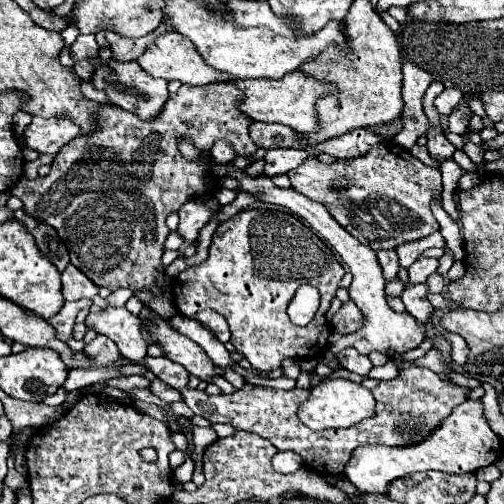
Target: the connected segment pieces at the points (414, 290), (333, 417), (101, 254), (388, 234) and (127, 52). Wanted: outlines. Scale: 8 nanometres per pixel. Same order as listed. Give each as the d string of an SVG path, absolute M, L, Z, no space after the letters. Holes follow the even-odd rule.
M417 283L417 285L409 285L401 295L401 299L407 307L407 313L411 313L415 319L423 321L425 325L427 325L429 313L433 311L433 305L427 299L427 293L429 293L427 283Z
M325 379L317 387L311 389L309 399L297 411L303 425L309 429L345 429L353 427L363 419L375 415L375 399L369 389L361 383L353 383L349 379Z
M211 83L211 85L203 85L203 87L199 87L199 85L181 85L177 93L169 95L165 107L163 107L161 113L159 113L157 117L153 117L153 119L139 119L135 113L129 113L129 111L125 111L125 109L121 109L121 107L117 107L117 105L111 105L111 103L99 105L97 117L95 117L95 119L97 119L97 121L95 121L95 131L81 133L81 135L77 135L77 137L73 139L73 143L67 143L65 147L61 147L61 151L59 151L57 157L53 159L53 165L51 165L51 171L49 171L47 177L37 177L37 179L33 179L33 181L27 179L27 177L21 177L21 179L17 181L17 187L11 189L11 193L17 195L17 197L23 201L23 209L25 209L31 217L35 217L35 219L39 219L39 221L43 221L43 223L47 223L47 225L53 225L53 227L57 229L59 237L67 243L67 249L69 249L69 255L71 255L71 263L77 265L93 283L97 283L99 287L101 287L101 285L107 285L109 289L117 289L117 287L127 287L127 289L133 289L133 291L135 291L135 289L149 289L151 293L161 295L161 293L163 293L163 289L161 289L163 271L159 269L159 265L161 265L161 255L163 255L163 243L165 243L165 239L167 239L167 235L169 235L169 229L167 229L167 225L165 225L165 219L167 219L169 213L179 211L181 205L185 205L191 197L203 197L203 195L209 195L209 197L211 197L211 195L217 193L217 189L219 189L219 179L217 179L217 177L209 171L209 167L207 167L207 165L209 165L207 161L209 161L209 153L211 153L213 143L215 143L215 141L229 141L229 143L233 145L237 157L249 157L249 159L255 157L257 145L255 145L255 143L251 141L251 137L249 137L249 127L251 127L253 119L247 117L247 115L239 109L239 105L243 103L243 99L245 99L245 93L243 93L237 85L233 85L233 83ZM181 141L191 141L197 149L201 149L201 157L205 157L205 159L201 159L201 161L187 161L187 159L181 155L181 151L179 151L179 143L181 143Z
M393 141L385 143L385 147L373 147L369 155L355 157L353 161L337 159L333 163L321 163L319 159L309 159L309 163L303 163L287 175L295 191L317 203L323 203L325 209L337 219L337 223L345 227L345 231L349 231L359 243L371 247L373 251L395 249L403 243L417 241L439 231L439 223L431 213L431 203L443 193L441 171L421 163L407 149L393 145Z
M161 23L155 31L147 33L145 37L137 37L137 39L127 37L125 39L113 31L105 31L105 39L109 41L109 45L113 49L113 57L125 61L125 59L139 59L141 53L145 53L147 45L157 39L157 35L165 35L169 31L173 31L173 27L169 27L169 23Z

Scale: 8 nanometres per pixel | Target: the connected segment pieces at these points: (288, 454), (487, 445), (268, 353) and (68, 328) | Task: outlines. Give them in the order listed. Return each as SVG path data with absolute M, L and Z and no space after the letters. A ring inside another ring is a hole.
M279 451L273 457L273 469L279 473L293 473L303 467L303 459L293 451Z
M467 399L465 403L457 405L449 417L445 417L439 427L427 435L423 441L405 445L405 447L385 447L385 445L361 445L357 451L351 453L351 459L345 467L345 477L365 493L385 493L387 483L399 479L401 475L417 473L417 471L447 471L447 473L473 473L481 467L491 465L501 457L503 440L489 427L483 401Z
M249 209L249 211L239 211L235 217L227 219L217 227L209 245L209 257L201 265L189 267L183 273L179 273L171 285L171 293L179 313L185 317L193 317L203 309L213 309L219 315L223 315L229 323L231 343L235 345L235 349L243 353L245 359L249 359L249 363L255 369L271 371L271 369L279 369L281 361L287 357L303 359L303 357L321 355L325 351L327 337L331 333L327 327L325 313L331 305L331 299L335 297L335 291L343 275L345 271L341 263L335 259L333 251L309 227L305 227L301 219L281 211ZM301 283L309 283L317 287L321 293L319 311L315 313L315 319L305 327L293 325L285 313L289 301L293 299Z
M81 299L81 301L67 301L61 311L57 315L53 315L49 319L49 323L57 329L57 339L61 341L69 341L73 337L73 327L75 327L75 319L77 313L85 307L91 307L89 299Z

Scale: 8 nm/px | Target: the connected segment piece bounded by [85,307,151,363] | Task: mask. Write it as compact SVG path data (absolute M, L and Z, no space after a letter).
M107 307L99 313L89 313L85 323L87 327L93 325L97 333L107 335L125 359L139 363L147 357L147 347L151 341L147 337L145 325L125 307Z

